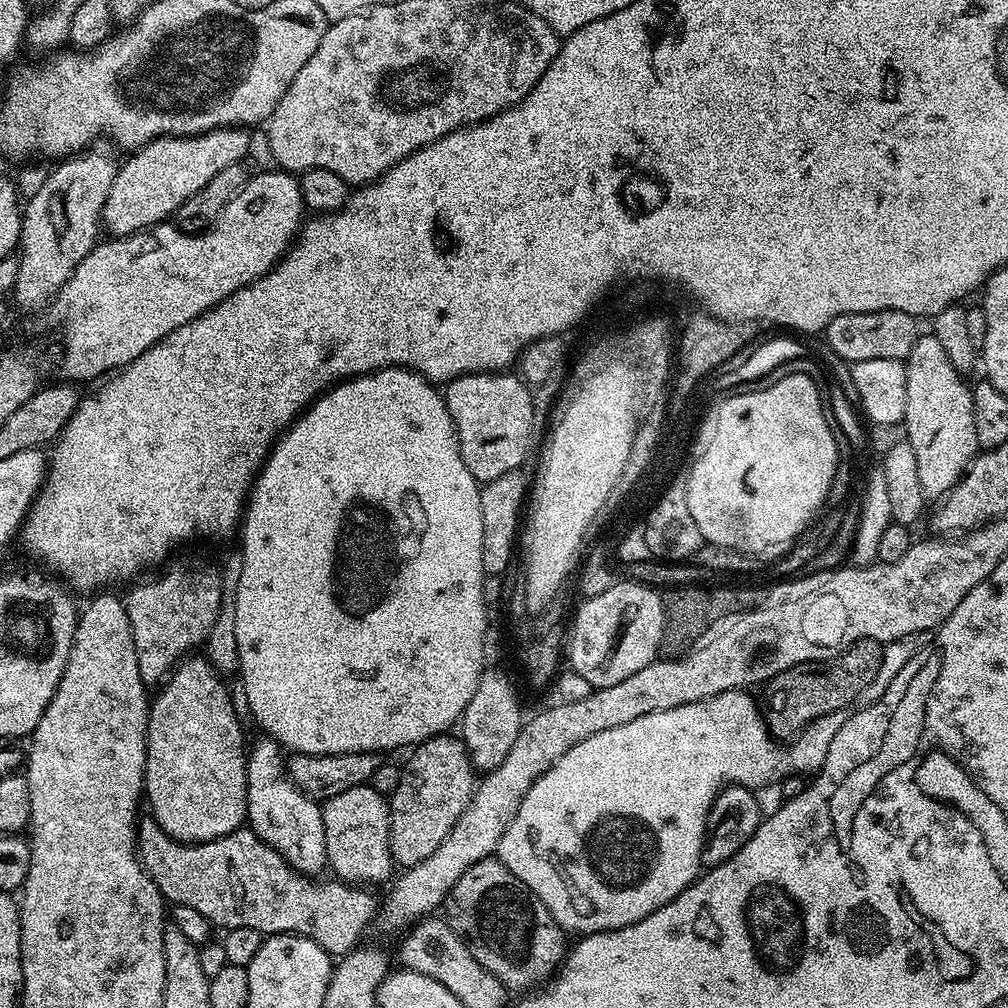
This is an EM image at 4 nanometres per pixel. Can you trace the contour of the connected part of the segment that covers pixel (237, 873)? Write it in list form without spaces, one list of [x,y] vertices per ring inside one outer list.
[[[144,819],[136,826],[136,855],[140,858],[145,874],[154,882],[154,886],[158,886],[165,901],[196,910],[217,929],[249,928],[261,934],[290,932],[298,936],[310,936],[328,951],[329,956],[343,958],[349,952],[356,951],[361,943],[360,935],[371,926],[375,916],[377,919],[378,900],[368,893],[371,891],[360,886],[349,886],[336,878],[315,884],[311,875],[295,872],[247,826],[241,826],[235,832],[205,844],[179,844],[162,830],[162,826],[158,826],[156,820]]]

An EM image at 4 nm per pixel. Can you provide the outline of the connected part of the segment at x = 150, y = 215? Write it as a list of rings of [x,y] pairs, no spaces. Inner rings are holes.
[[[243,127],[215,128],[197,136],[163,136],[151,140],[143,148],[137,148],[131,153],[128,161],[121,163],[116,170],[114,186],[110,186],[110,198],[106,198],[104,207],[103,227],[108,228],[113,237],[132,236],[142,232],[145,228],[152,228],[155,224],[163,224],[169,218],[175,217],[176,211],[185,204],[214,174],[226,170],[226,166],[241,163],[244,155],[252,148],[252,140],[247,136]]]

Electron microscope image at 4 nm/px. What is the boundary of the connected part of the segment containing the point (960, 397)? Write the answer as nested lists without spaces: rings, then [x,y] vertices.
[[[931,334],[917,335],[908,359],[904,361],[906,370],[906,414],[902,421],[908,445],[914,450],[914,458],[918,462],[918,479],[922,482],[925,497],[942,498],[963,478],[969,464],[978,455],[978,445],[974,434],[974,406],[972,405],[972,388],[965,377],[950,362],[944,347],[938,338]]]

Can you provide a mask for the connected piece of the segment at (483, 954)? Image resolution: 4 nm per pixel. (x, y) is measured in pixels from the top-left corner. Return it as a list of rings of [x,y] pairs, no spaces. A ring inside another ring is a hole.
[[[489,858],[478,862],[474,866],[470,866],[470,870],[466,870],[466,874],[462,874],[462,878],[458,878],[458,882],[452,888],[446,901],[446,919],[448,924],[456,931],[456,935],[464,941],[465,946],[470,950],[470,954],[475,958],[486,971],[494,974],[494,978],[498,978],[504,984],[505,988],[515,990],[515,988],[528,988],[524,990],[532,990],[537,986],[543,985],[545,982],[551,981],[557,975],[558,969],[563,965],[566,955],[566,933],[563,928],[557,924],[556,920],[548,913],[546,906],[542,906],[522,887],[519,880],[513,878],[506,870],[506,866],[501,864],[499,859]]]

